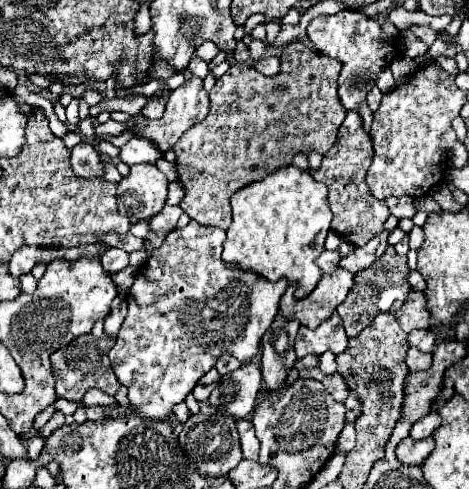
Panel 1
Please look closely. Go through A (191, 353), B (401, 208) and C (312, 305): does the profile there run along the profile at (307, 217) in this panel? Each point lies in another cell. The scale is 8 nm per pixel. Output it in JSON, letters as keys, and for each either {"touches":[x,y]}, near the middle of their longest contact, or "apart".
{"A":{"touches":[248,269]},"B":"apart","C":{"touches":[317,282]}}

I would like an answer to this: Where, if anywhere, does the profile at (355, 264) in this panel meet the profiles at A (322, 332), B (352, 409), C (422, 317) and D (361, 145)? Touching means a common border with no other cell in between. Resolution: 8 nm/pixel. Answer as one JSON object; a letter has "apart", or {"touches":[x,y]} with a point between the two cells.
{"A":"apart","B":"apart","C":"apart","D":{"touches":[371,238]}}

